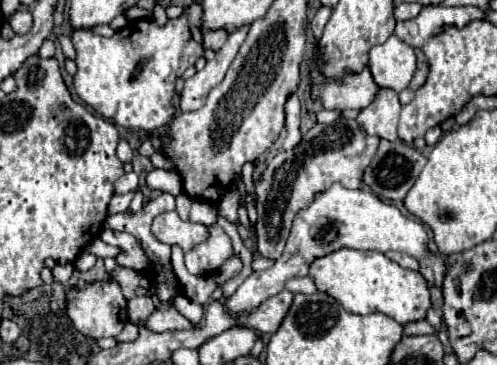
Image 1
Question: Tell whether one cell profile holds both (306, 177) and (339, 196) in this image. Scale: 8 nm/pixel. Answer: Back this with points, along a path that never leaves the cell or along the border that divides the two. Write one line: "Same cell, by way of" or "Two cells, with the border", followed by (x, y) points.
Two cells, with the border (313, 204), (314, 198), (318, 194), (326, 192), (335, 183), (340, 183), (344, 188), (358, 189)

